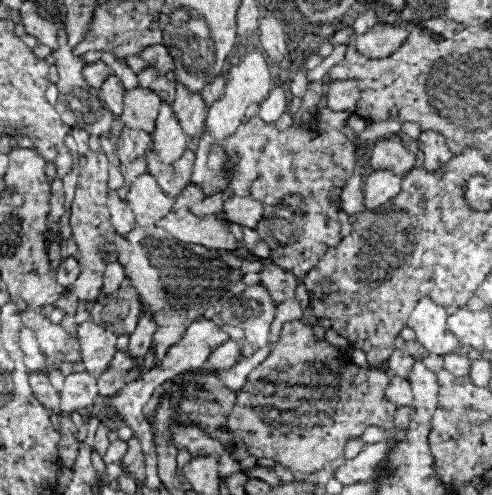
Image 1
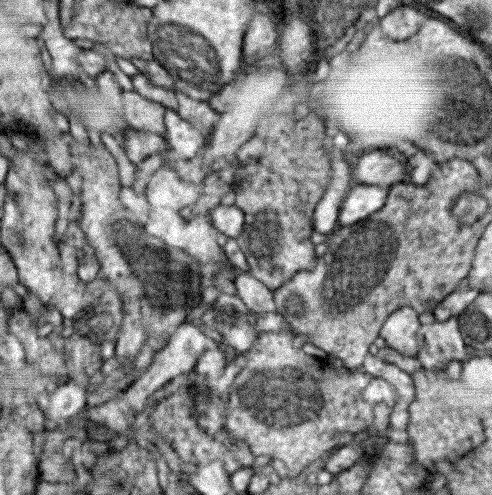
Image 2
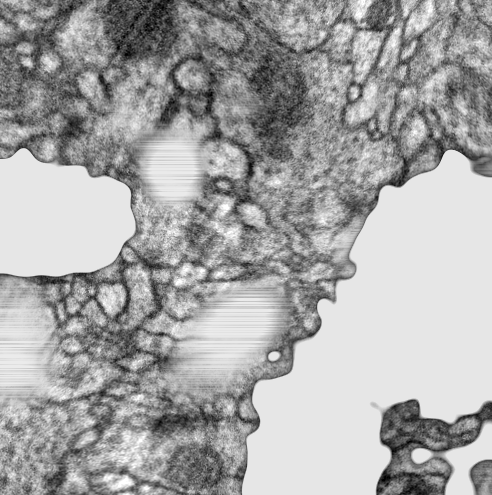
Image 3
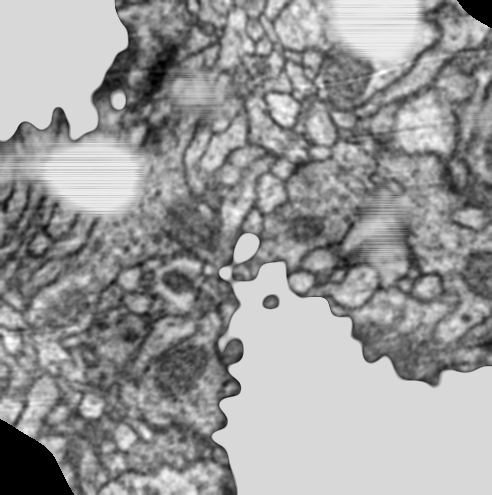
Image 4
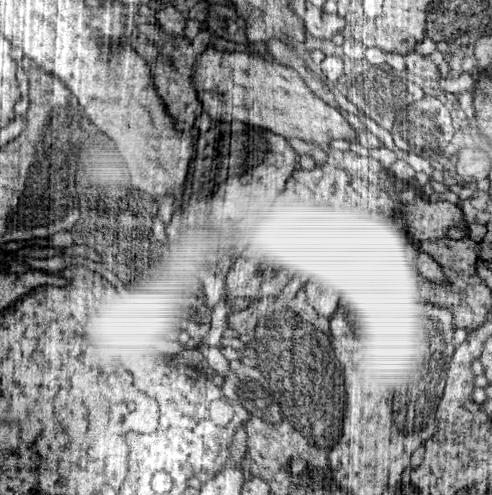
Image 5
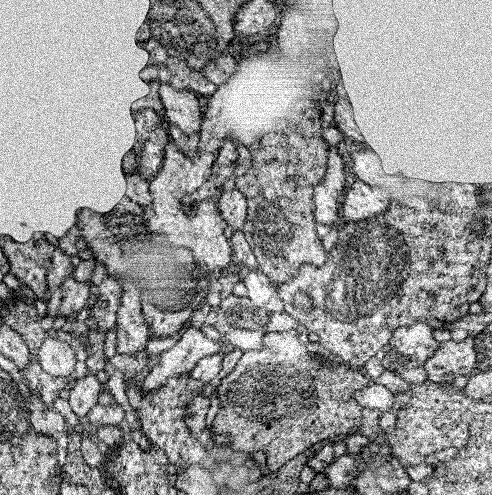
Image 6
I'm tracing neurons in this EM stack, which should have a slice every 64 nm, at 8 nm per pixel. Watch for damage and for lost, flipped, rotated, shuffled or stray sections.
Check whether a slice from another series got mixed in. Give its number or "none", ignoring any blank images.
5

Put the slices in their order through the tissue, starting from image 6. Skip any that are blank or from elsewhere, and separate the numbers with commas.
6, 2, 1, 3, 4

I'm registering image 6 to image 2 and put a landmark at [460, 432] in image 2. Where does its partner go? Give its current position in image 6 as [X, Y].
[445, 440]

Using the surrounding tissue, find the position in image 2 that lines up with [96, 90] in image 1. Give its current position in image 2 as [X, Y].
[90, 82]

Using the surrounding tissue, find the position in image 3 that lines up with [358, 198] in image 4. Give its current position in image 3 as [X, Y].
[145, 207]

